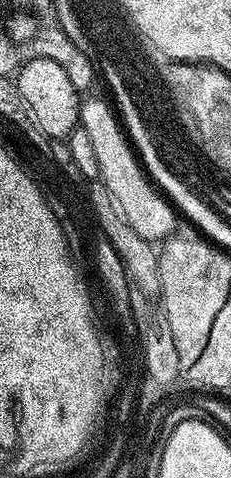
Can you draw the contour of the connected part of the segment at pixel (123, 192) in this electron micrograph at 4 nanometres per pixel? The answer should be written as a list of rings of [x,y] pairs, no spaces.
[[[90,99],[87,103],[85,100],[80,107],[80,126],[84,129],[84,133],[88,133],[88,141],[92,141],[92,149],[96,153],[98,179],[110,198],[114,200],[114,206],[118,208],[127,225],[136,229],[140,237],[151,241],[159,241],[158,239],[162,238],[165,240],[175,234],[174,211],[169,203],[171,200],[160,193],[159,188],[151,180],[151,184],[146,180],[139,156],[115,108],[107,103],[102,99]]]

